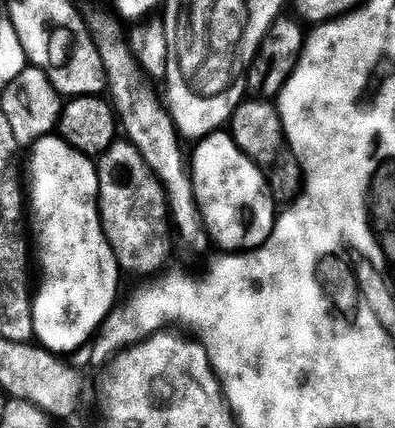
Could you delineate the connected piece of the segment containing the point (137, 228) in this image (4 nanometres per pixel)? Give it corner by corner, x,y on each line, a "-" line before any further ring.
117,139
105,153
100,154
96,174
100,180
100,222
121,270
125,274
133,273
136,277
144,277
140,279
148,279
159,274
172,253
172,237
174,241
168,193
164,190
163,183
156,178
146,159
138,155
138,147
134,147
126,139

